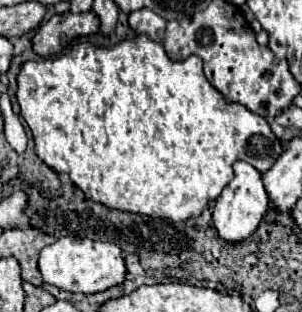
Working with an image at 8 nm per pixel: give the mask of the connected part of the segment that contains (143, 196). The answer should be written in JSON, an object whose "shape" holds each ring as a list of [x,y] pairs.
{"shape":[[[140,34],[138,38],[132,38],[132,40],[122,40],[120,44],[112,46],[112,48],[98,48],[88,42],[80,42],[64,54],[58,54],[52,58],[42,58],[38,62],[26,62],[18,74],[16,96],[20,102],[22,116],[32,130],[32,136],[36,142],[36,154],[40,156],[42,162],[46,162],[56,172],[66,172],[70,176],[70,180],[86,194],[86,198],[96,200],[96,202],[104,204],[106,208],[132,212],[132,214],[140,214],[140,216],[166,218],[172,222],[196,218],[202,214],[204,208],[210,206],[210,202],[214,202],[220,196],[224,186],[232,180],[232,176],[234,176],[232,166],[236,160],[244,160],[244,162],[252,164],[260,174],[264,174],[264,172],[268,172],[268,168],[272,168],[272,164],[284,152],[282,142],[270,130],[266,118],[250,112],[248,108],[244,108],[238,102],[232,102],[232,104],[226,102],[226,98],[216,88],[210,86],[210,82],[206,80],[206,76],[202,72],[202,60],[198,56],[190,56],[182,62],[174,62],[166,56],[164,46],[160,42],[152,42],[144,34]]]}

